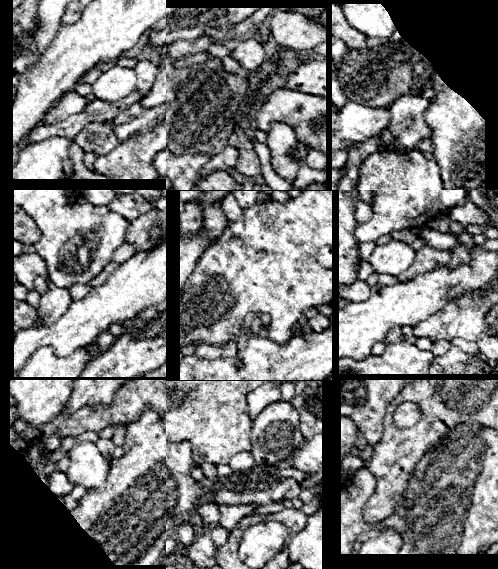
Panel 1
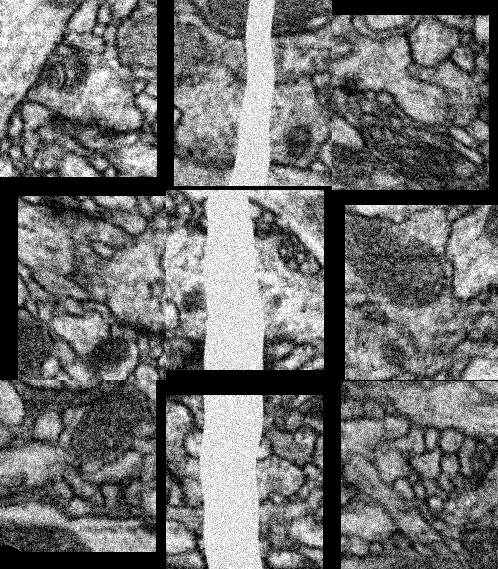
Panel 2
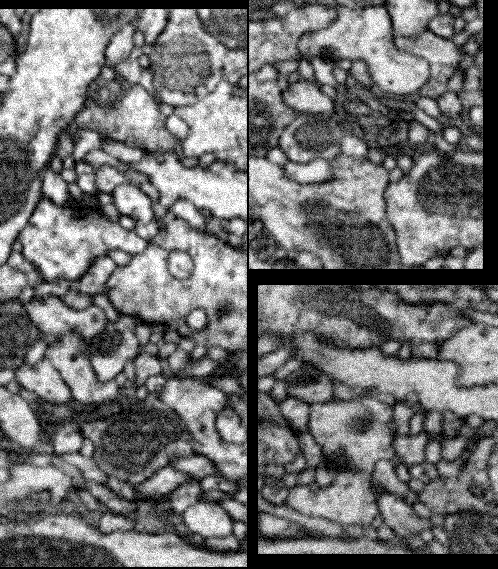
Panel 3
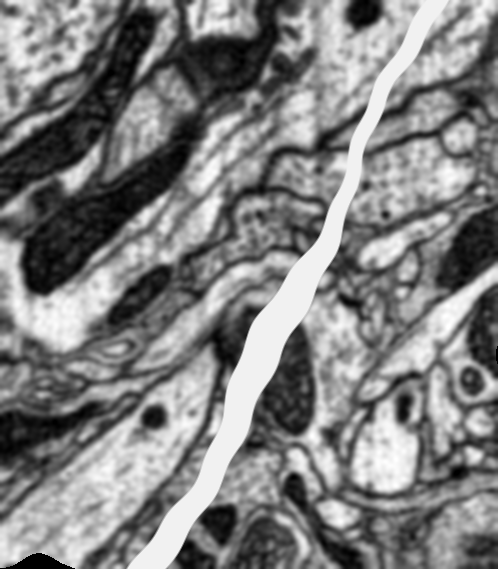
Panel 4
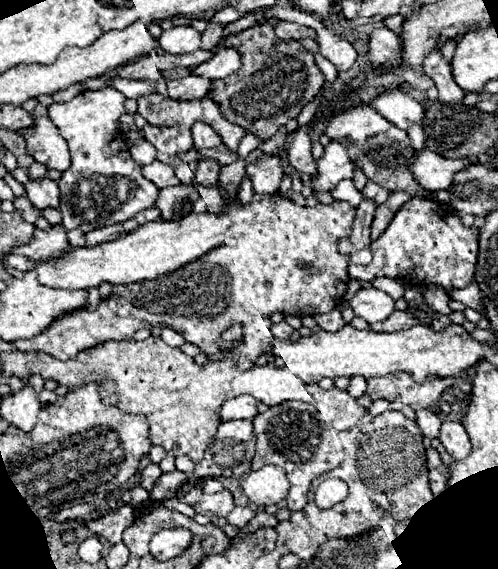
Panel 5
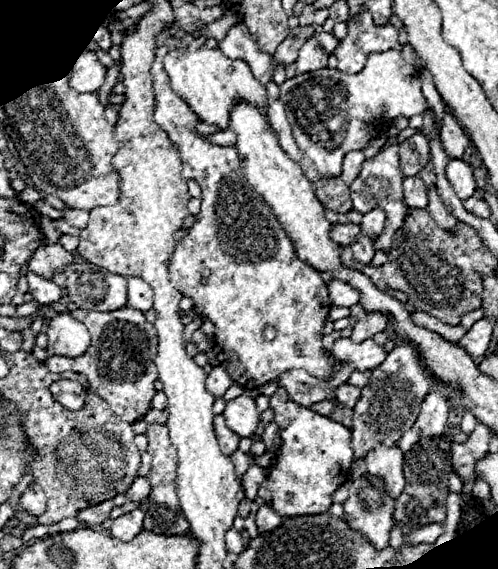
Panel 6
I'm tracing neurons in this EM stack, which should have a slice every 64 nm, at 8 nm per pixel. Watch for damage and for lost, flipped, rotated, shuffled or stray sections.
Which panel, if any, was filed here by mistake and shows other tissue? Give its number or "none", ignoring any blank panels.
4

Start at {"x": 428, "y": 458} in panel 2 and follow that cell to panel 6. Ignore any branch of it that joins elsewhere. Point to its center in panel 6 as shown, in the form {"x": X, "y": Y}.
{"x": 312, "y": 56}

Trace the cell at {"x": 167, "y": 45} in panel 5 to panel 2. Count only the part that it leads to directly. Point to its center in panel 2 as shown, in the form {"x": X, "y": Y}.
{"x": 170, "y": 538}

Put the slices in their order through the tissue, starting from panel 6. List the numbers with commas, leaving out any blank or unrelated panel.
6, 5, 1, 3, 2

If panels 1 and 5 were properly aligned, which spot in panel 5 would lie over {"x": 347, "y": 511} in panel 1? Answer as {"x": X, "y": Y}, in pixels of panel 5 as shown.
{"x": 242, "y": 556}

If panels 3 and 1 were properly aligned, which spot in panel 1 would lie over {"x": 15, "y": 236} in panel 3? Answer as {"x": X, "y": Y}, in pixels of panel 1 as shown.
{"x": 437, "y": 159}

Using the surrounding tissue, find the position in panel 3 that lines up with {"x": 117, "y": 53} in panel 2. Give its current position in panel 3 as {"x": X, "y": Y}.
{"x": 150, "y": 75}

